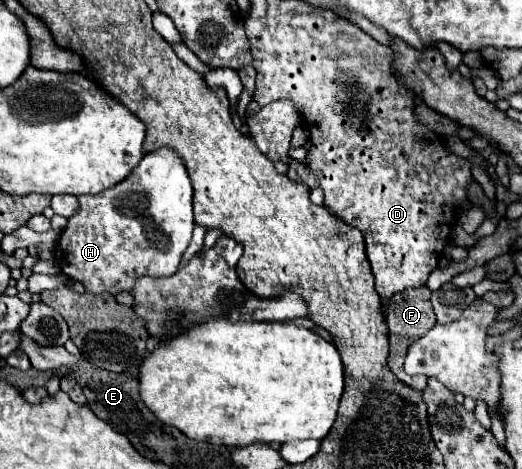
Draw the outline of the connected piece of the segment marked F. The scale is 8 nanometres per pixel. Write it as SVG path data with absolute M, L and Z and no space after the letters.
M412 288L412 290L402 290L400 294L394 294L388 302L388 330L390 330L390 356L388 356L388 366L394 372L394 376L404 382L406 386L414 388L414 390L424 390L428 378L424 376L408 376L402 368L408 346L412 346L412 342L416 342L418 338L422 338L434 324L436 324L436 316L430 304L430 290L428 288Z

